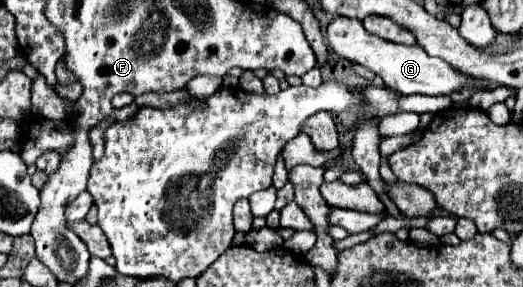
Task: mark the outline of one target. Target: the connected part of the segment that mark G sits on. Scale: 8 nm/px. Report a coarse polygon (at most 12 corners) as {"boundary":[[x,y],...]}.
{"boundary":[[336,17],[330,49],[402,95],[478,89],[466,75],[416,45],[368,33]]}

